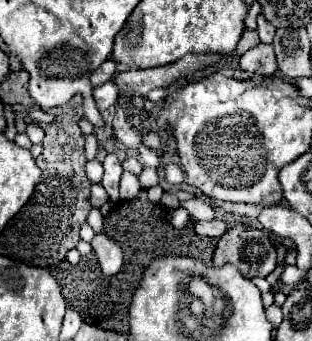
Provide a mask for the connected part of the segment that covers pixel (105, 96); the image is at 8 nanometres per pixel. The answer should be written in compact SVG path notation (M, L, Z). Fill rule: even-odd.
M107 81L103 83L101 87L93 89L93 97L95 97L95 103L97 103L97 109L99 111L107 111L115 105L117 101L117 91L115 91L115 83Z

